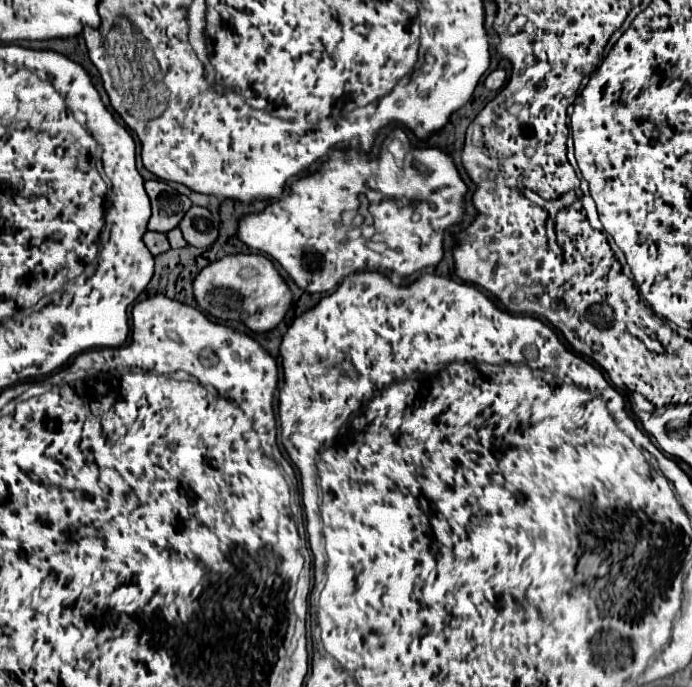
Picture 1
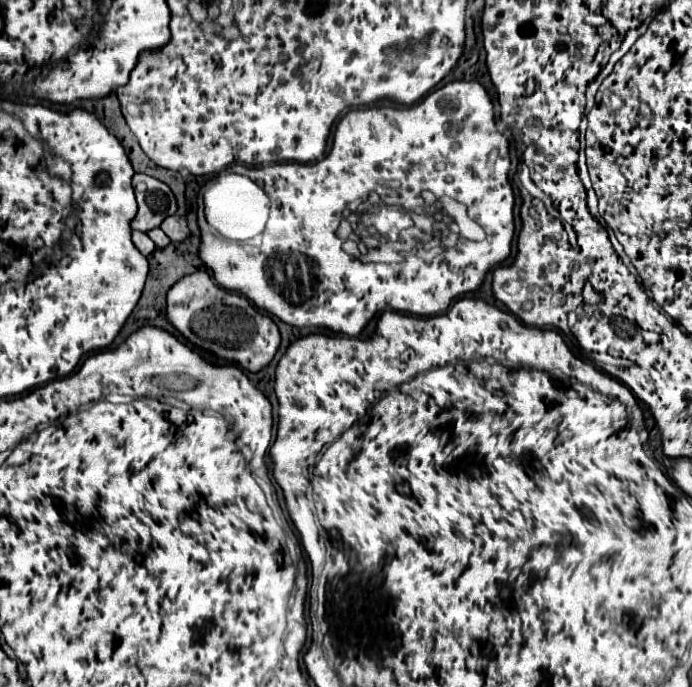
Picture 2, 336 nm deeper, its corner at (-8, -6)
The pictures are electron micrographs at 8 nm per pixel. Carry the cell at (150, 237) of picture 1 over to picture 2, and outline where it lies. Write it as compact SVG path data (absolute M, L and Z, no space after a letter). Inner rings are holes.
M132 231L132 243L134 243L136 249L138 249L140 253L144 253L144 255L150 255L150 253L156 249L154 241L152 241L146 233L142 233L142 231Z

